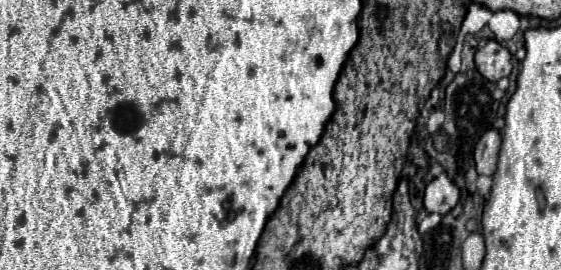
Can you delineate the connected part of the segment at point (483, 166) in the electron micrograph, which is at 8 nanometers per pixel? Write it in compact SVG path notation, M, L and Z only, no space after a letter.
M487 130L477 146L475 146L475 164L477 164L477 172L479 174L493 174L497 168L497 154L499 154L499 146L501 146L501 136L497 130Z

